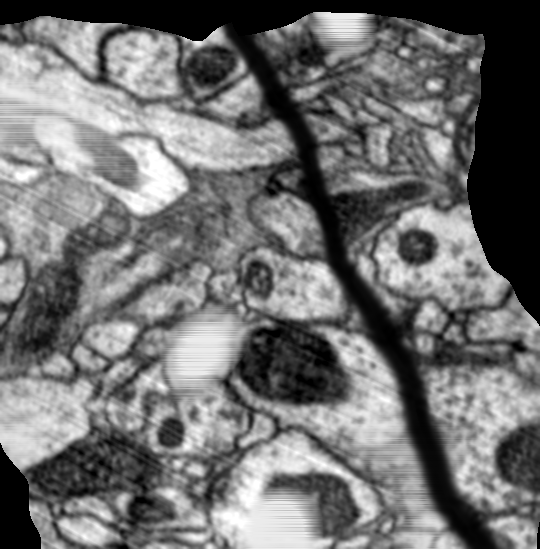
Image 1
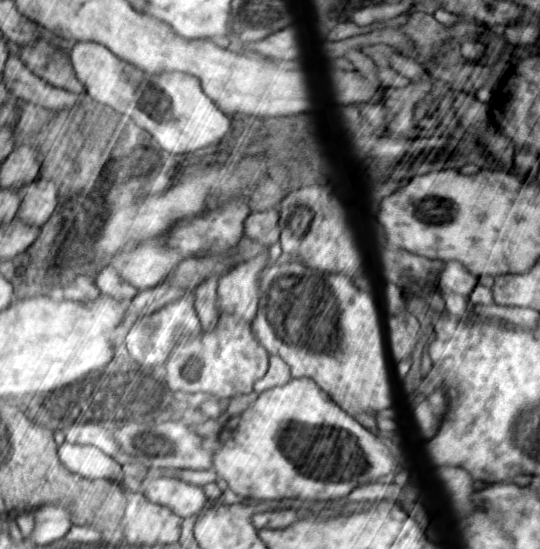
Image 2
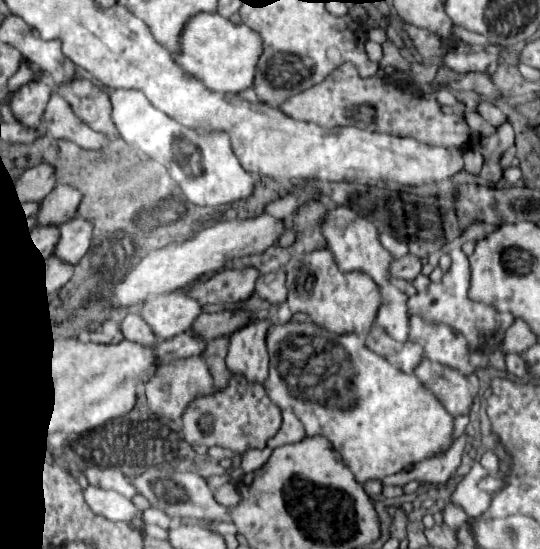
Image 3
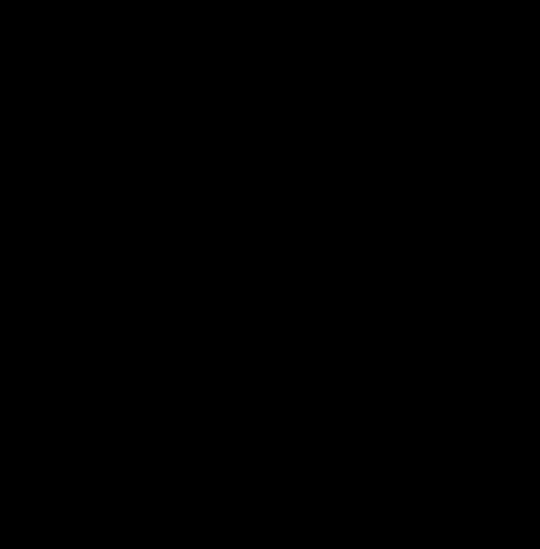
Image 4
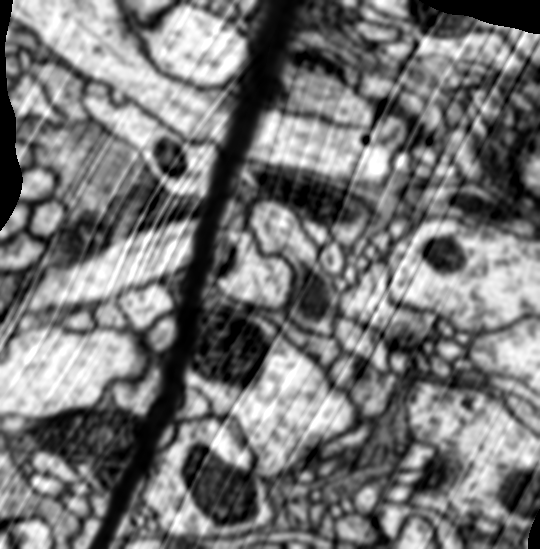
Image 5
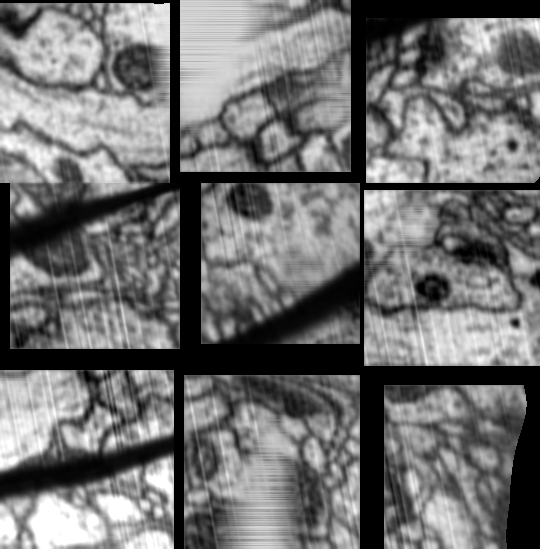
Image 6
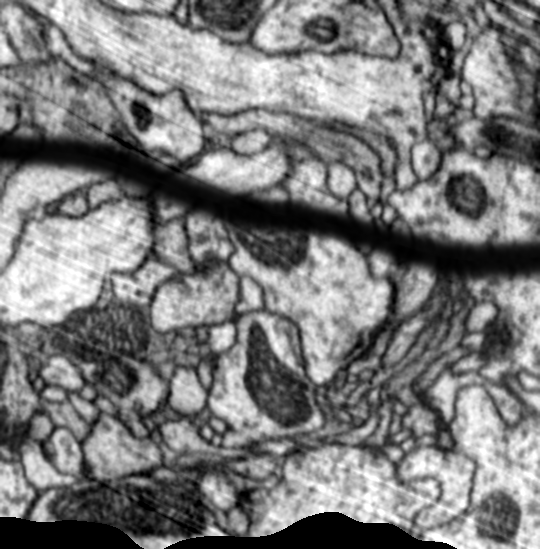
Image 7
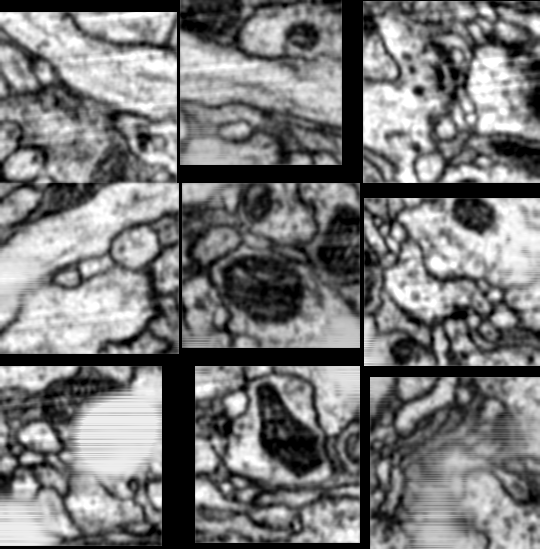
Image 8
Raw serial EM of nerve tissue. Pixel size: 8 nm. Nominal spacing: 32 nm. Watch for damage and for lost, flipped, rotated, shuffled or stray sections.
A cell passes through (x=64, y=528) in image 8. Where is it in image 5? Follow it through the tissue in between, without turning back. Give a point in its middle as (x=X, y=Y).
(x=31, y=538)

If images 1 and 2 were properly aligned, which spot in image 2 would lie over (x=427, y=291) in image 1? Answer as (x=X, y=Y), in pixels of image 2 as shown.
(x=451, y=253)

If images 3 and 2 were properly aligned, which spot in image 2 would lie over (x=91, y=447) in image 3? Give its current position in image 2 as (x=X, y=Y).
(x=67, y=404)

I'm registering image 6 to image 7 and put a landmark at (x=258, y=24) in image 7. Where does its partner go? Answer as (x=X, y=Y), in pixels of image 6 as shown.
(x=373, y=279)

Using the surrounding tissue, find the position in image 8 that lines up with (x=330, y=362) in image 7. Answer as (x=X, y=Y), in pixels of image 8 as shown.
(x=344, y=413)

